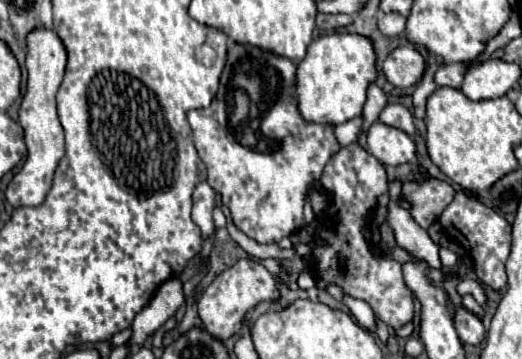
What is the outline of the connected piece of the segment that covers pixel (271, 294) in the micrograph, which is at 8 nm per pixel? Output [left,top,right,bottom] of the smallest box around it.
[197,258,277,340]

